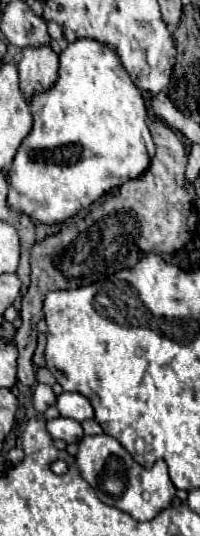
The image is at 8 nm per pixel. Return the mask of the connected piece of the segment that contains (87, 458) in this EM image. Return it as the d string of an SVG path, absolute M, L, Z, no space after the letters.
M84 436L80 442L80 452L76 456L82 478L94 488L96 496L114 508L128 512L134 520L154 518L160 510L164 510L174 498L174 484L168 478L168 468L164 460L158 460L152 468L144 468L132 460L132 456L122 448L122 444L108 436Z

